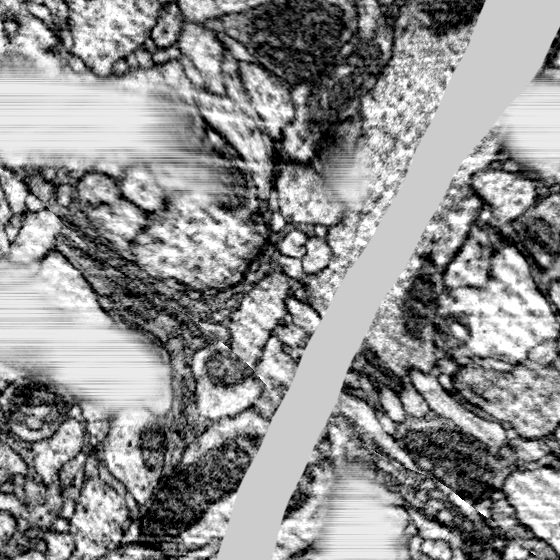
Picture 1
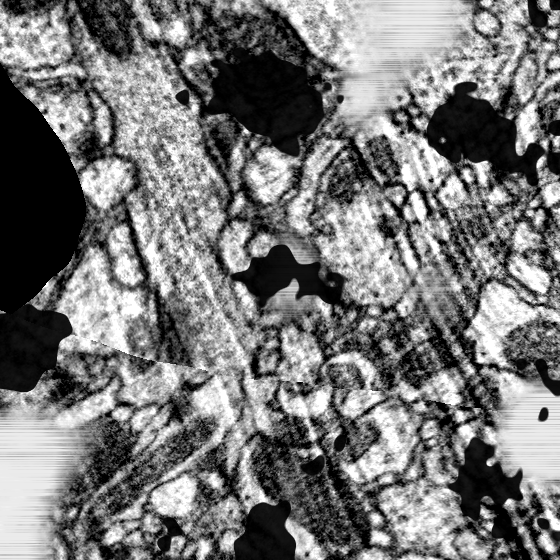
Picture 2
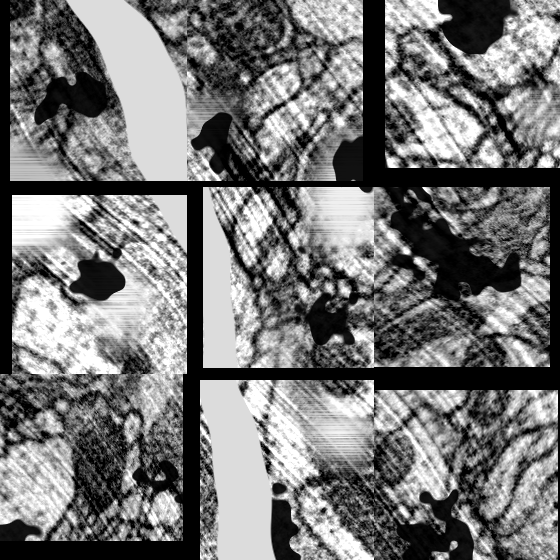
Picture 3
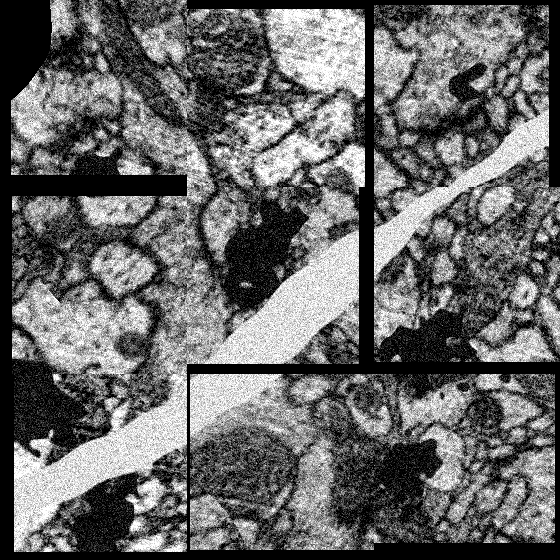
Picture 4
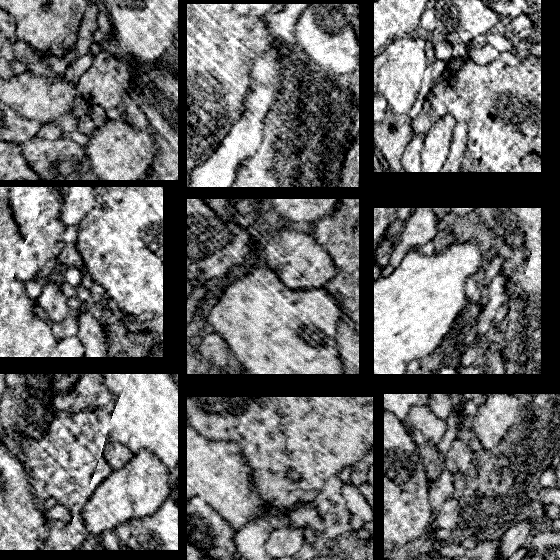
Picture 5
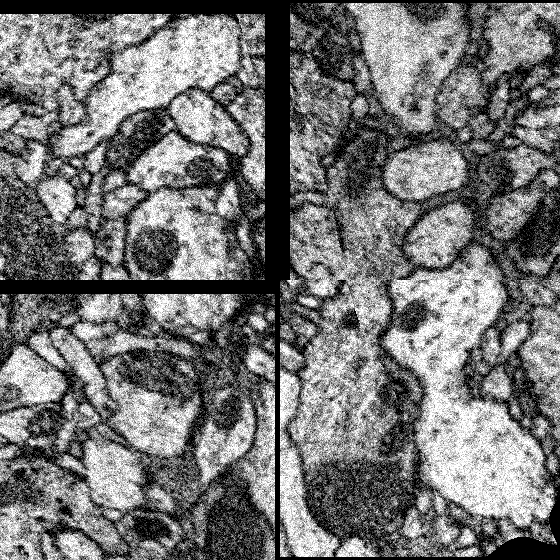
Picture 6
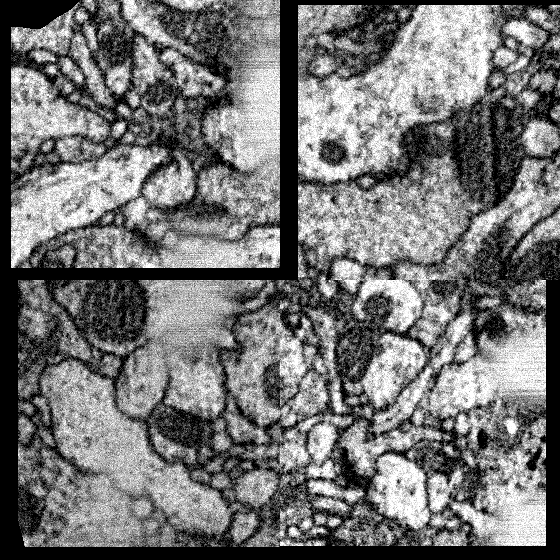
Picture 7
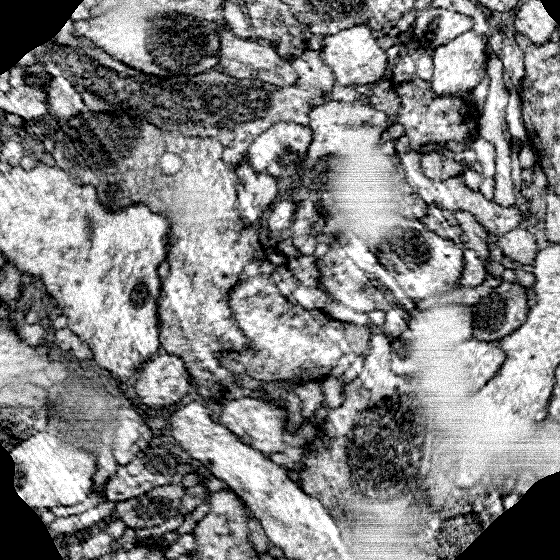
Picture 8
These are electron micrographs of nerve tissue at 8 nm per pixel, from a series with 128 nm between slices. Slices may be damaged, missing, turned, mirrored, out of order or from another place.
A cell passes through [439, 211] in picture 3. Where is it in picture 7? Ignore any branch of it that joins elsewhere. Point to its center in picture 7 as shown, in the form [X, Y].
[311, 398]

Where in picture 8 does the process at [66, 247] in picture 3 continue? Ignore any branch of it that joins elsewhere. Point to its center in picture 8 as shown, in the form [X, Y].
[163, 379]

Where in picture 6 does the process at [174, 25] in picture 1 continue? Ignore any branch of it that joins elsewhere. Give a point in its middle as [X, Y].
[142, 130]

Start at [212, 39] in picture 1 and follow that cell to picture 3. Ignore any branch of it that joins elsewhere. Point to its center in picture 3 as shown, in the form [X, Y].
[283, 127]

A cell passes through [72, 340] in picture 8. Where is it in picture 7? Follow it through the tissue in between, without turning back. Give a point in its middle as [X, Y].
[322, 65]

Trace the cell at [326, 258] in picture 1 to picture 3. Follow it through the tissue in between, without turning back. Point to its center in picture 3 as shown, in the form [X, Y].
[255, 219]

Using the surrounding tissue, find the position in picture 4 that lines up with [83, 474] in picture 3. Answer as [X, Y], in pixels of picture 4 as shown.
[52, 452]

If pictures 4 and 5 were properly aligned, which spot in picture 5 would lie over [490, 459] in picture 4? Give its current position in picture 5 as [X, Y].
[444, 77]

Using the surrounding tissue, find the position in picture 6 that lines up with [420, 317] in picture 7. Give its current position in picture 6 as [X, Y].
[202, 458]

